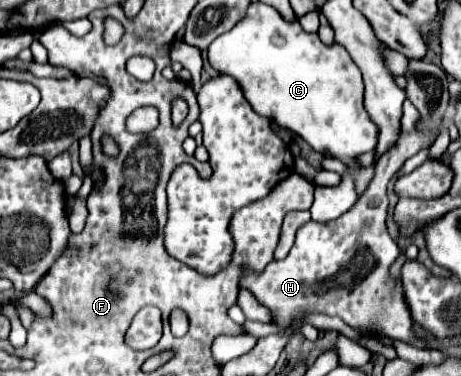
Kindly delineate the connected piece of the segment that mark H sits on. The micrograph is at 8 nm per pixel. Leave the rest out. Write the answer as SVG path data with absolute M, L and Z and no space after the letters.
M404 101L398 139L378 159L374 177L354 211L348 211L342 219L332 223L308 221L302 229L298 229L294 247L282 261L270 263L270 267L262 273L250 269L242 271L238 287L248 289L264 307L274 311L274 315L278 315L276 323L282 327L304 317L306 313L326 313L344 319L350 327L362 333L400 339L418 349L428 347L426 339L420 339L414 331L402 279L394 279L390 275L390 267L396 263L400 249L386 227L388 181L408 157L416 155L424 147L430 147L438 135L438 131L416 131L416 119L418 111L410 101Z

